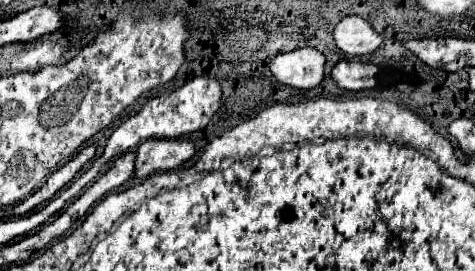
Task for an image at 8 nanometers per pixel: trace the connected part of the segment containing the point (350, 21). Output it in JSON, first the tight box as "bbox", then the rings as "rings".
{"bbox":[334,16,384,56],"rings":[[[346,16],[334,28],[334,40],[342,52],[350,56],[362,56],[372,54],[382,44],[384,36],[378,34],[362,16]]]}

